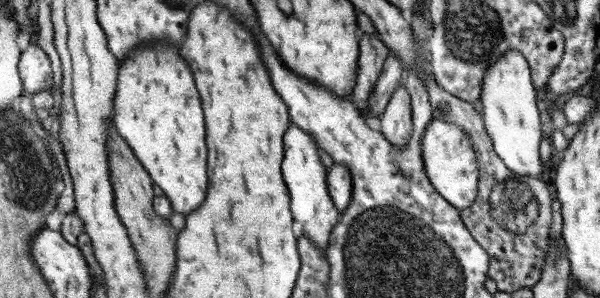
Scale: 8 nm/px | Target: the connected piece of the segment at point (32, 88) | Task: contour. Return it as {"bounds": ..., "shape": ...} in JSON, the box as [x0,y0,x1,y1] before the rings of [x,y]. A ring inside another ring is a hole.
{"bounds":[19,45,54,96],"shape":[[[29,45],[23,52],[19,71],[25,93],[30,96],[50,90],[54,84],[52,60],[38,45]]]}

